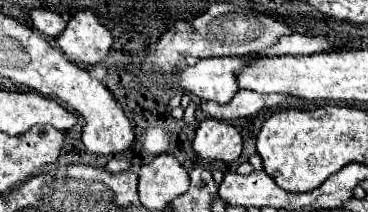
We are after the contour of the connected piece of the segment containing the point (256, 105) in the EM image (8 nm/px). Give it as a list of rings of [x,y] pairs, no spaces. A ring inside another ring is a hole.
[[[239,90],[229,104],[221,106],[217,102],[203,102],[201,110],[207,112],[207,116],[211,116],[215,120],[229,122],[235,118],[251,116],[251,114],[259,112],[261,108],[281,106],[283,102],[285,102],[285,96],[279,96],[279,94],[261,94],[261,92],[253,92],[253,90]]]

